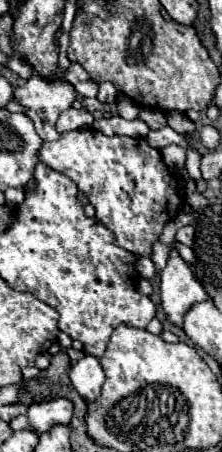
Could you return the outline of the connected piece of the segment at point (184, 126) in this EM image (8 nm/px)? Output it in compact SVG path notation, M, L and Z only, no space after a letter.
M171 110L171 112L167 112L165 116L167 116L169 126L171 126L175 132L179 132L179 134L191 134L191 132L195 130L195 124L193 124L185 114L181 114L181 112Z

